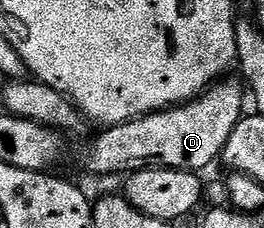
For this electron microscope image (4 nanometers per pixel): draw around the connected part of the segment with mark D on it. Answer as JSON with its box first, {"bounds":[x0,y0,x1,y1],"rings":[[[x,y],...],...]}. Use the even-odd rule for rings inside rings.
{"bounds":[85,80,246,175],"rings":[[[229,80],[218,81],[200,97],[194,97],[184,105],[174,105],[172,109],[160,109],[158,113],[136,117],[126,125],[102,128],[85,157],[86,167],[93,173],[121,173],[120,175],[130,172],[129,164],[132,161],[152,163],[167,169],[202,171],[201,169],[207,168],[213,160],[216,162],[220,158],[224,145],[246,112],[246,90]]]}

